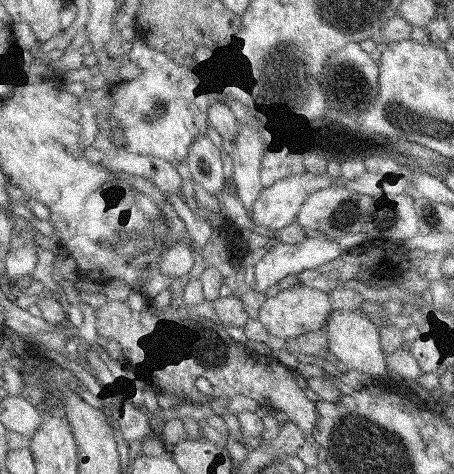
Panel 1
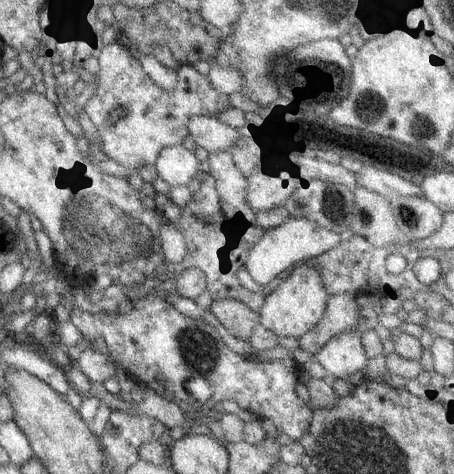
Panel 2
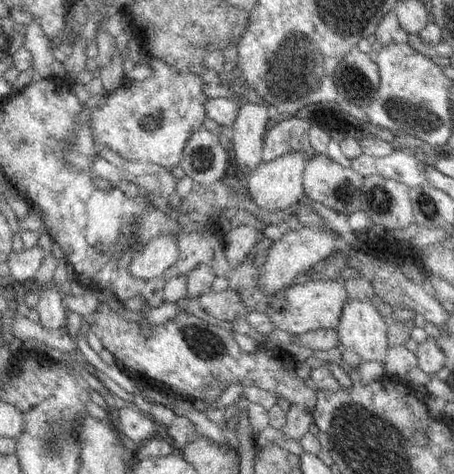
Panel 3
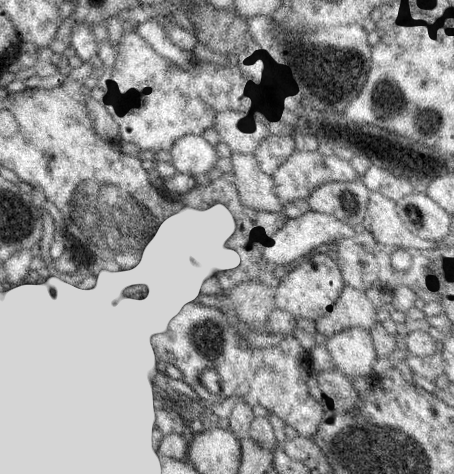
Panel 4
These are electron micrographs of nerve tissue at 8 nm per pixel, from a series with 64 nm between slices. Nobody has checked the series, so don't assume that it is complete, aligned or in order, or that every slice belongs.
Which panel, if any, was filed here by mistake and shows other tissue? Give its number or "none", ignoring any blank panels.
none

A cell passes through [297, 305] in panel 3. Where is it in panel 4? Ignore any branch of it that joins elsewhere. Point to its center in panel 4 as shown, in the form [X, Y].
[310, 288]

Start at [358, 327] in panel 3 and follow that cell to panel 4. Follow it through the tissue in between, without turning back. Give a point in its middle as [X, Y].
[353, 351]

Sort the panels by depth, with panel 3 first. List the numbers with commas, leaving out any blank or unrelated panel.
3, 1, 2, 4

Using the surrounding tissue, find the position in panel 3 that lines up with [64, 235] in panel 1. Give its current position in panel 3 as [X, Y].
[63, 239]

